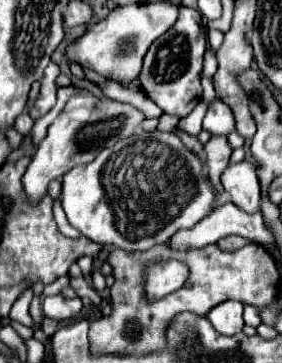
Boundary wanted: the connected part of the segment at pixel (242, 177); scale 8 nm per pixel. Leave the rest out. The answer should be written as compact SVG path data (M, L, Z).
M254 161L230 163L222 173L222 185L232 197L232 203L244 211L256 211L260 207L260 183L256 175L258 165Z

